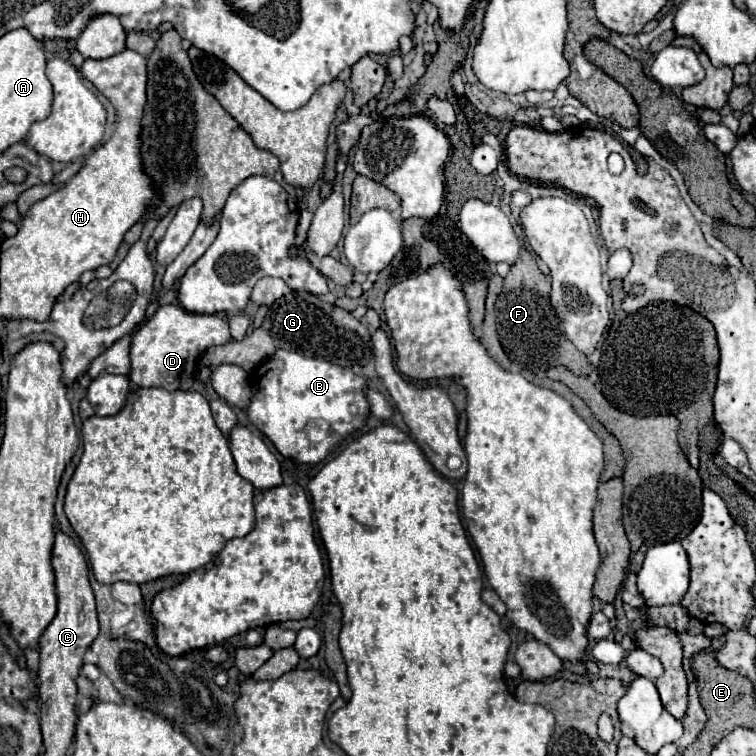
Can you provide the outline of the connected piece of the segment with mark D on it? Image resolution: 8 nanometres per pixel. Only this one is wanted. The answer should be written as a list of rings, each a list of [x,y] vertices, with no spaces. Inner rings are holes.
[[[159,306],[131,338],[129,380],[139,388],[159,386],[165,390],[189,390],[195,380],[199,356],[217,344],[231,340],[229,324],[217,314],[193,314],[181,306]]]

